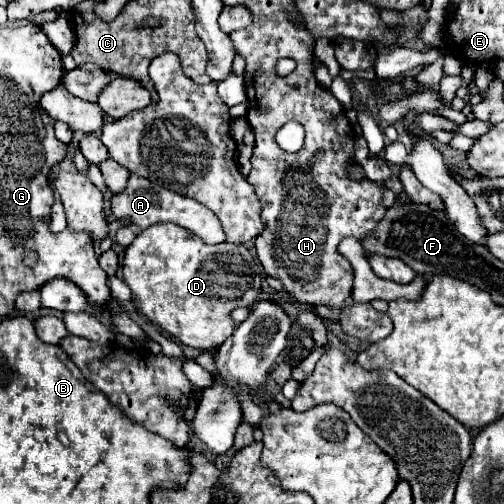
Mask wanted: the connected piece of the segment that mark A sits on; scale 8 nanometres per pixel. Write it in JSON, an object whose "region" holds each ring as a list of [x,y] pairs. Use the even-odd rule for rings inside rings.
{"region":[[[136,174],[130,176],[128,186],[122,194],[112,196],[112,214],[120,220],[120,228],[116,232],[116,242],[120,246],[128,246],[132,244],[132,240],[146,230],[152,224],[160,224],[160,222],[172,222],[178,226],[184,226],[186,230],[190,230],[192,234],[200,236],[206,244],[220,244],[224,242],[224,232],[220,226],[220,220],[210,212],[210,208],[204,208],[202,204],[198,204],[192,198],[184,198],[172,190],[166,190],[158,184],[152,184],[150,180],[144,180]]]}

